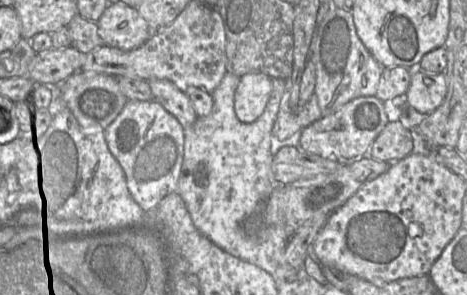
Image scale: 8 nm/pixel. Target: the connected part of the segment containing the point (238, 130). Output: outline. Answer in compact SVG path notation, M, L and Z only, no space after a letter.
M226 73L217 88L211 92L211 113L198 117L192 126L184 129L184 157L176 192L183 199L192 222L200 233L225 252L260 267L274 278L274 273L283 266L283 257L290 237L288 238L284 225L267 224L264 214L276 182L271 168L272 128L287 83L285 79L272 79L273 87L268 103L261 116L251 123L241 122L234 111L234 95L238 83L238 76Z

